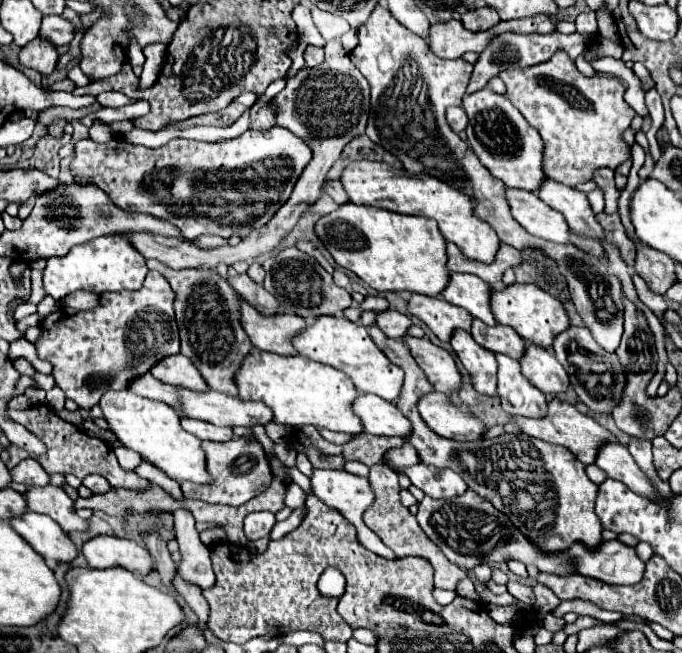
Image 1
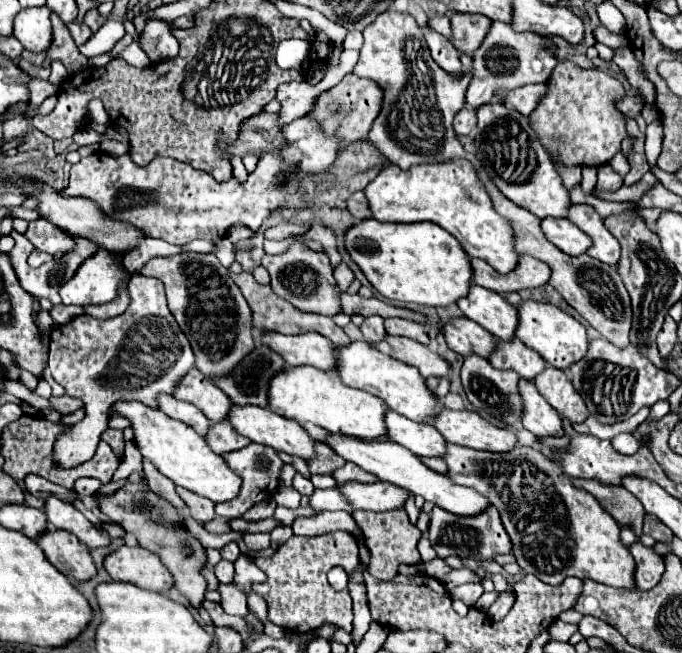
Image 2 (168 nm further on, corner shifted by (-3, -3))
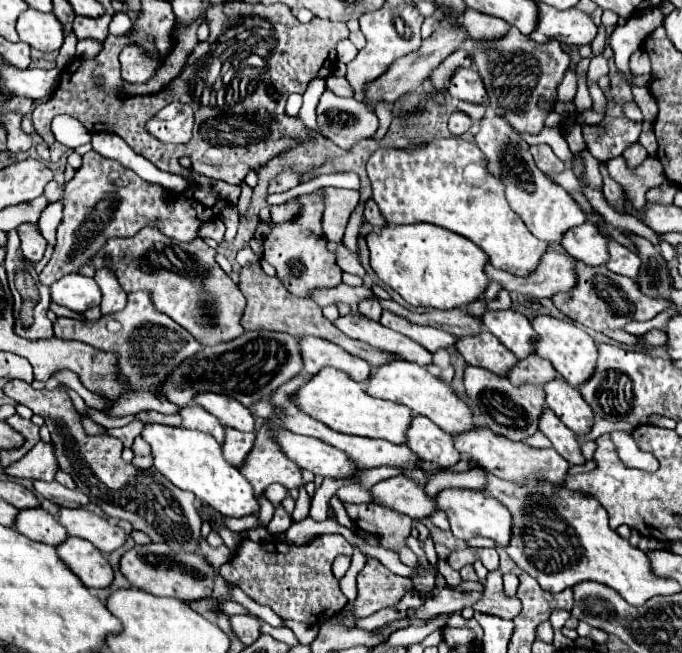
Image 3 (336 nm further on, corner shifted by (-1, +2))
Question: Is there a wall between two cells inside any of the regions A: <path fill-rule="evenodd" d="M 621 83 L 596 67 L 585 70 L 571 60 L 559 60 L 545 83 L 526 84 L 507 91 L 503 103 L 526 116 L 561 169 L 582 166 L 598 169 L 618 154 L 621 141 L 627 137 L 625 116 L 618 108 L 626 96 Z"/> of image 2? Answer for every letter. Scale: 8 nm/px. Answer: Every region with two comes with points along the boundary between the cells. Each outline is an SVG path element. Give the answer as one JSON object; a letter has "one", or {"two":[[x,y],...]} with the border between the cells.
{"A":{"two":[[545,83],[545,93],[526,117]]}}

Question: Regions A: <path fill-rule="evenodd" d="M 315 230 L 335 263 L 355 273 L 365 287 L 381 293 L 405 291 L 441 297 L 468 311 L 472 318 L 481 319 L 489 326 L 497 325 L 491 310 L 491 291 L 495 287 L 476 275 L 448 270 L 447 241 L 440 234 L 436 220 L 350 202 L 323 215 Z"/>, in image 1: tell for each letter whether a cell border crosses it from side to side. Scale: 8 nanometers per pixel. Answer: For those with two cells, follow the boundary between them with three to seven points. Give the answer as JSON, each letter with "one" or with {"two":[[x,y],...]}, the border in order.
{"A":{"two":[[451,272],[447,284],[440,296]]}}

